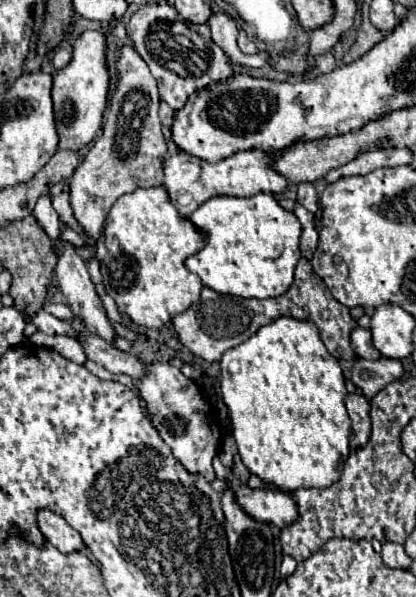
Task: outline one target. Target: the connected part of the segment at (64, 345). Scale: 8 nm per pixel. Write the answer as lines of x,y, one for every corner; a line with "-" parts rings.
35,332
29,340
33,344
37,344
37,346
45,346
45,348
57,350
63,358
69,358
71,362
85,364
85,360
87,360
81,344
75,338
71,338
71,336
47,336
43,332

